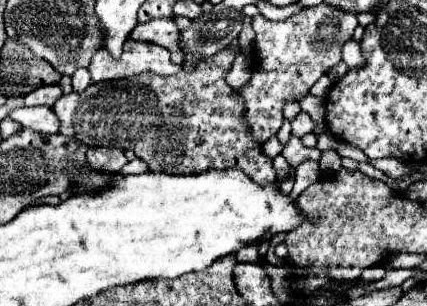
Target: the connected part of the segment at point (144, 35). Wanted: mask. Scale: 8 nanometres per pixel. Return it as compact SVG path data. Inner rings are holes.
M154 19L148 23L138 23L132 33L130 39L134 41L146 41L146 43L154 43L154 45L162 45L166 49L172 49L174 55L174 63L182 63L182 55L178 51L178 27L174 23L174 19Z

